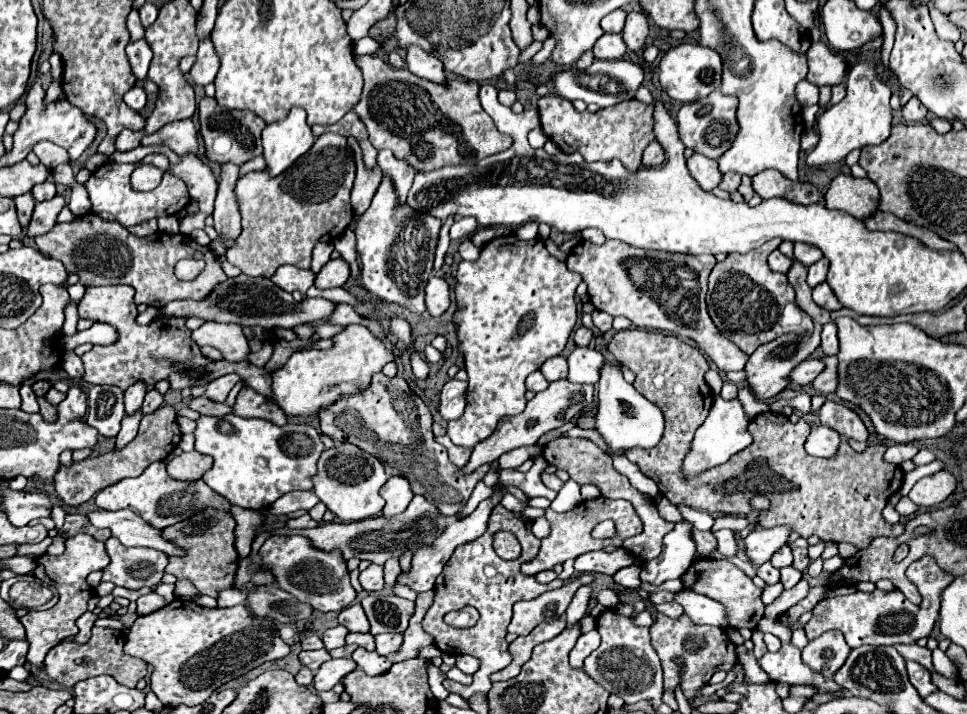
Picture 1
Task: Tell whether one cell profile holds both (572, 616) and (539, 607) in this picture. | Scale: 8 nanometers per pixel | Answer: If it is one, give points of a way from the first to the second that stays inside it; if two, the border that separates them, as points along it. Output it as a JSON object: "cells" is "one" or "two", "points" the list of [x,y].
{"cells":"two","points":[[563,617],[574,594],[582,586],[590,585]]}

